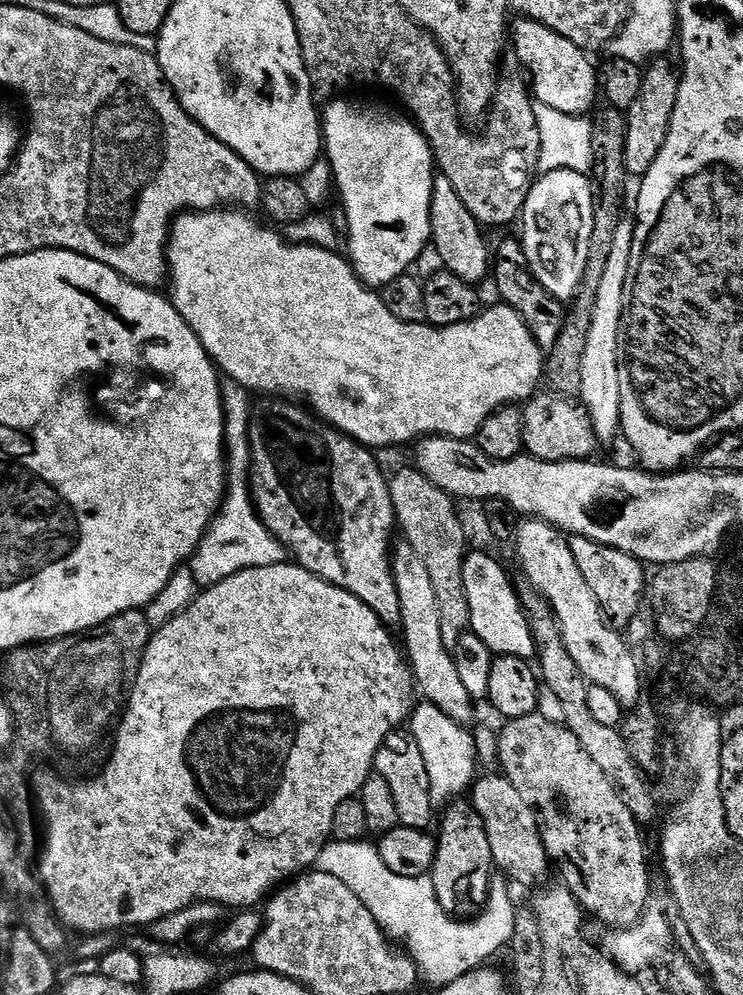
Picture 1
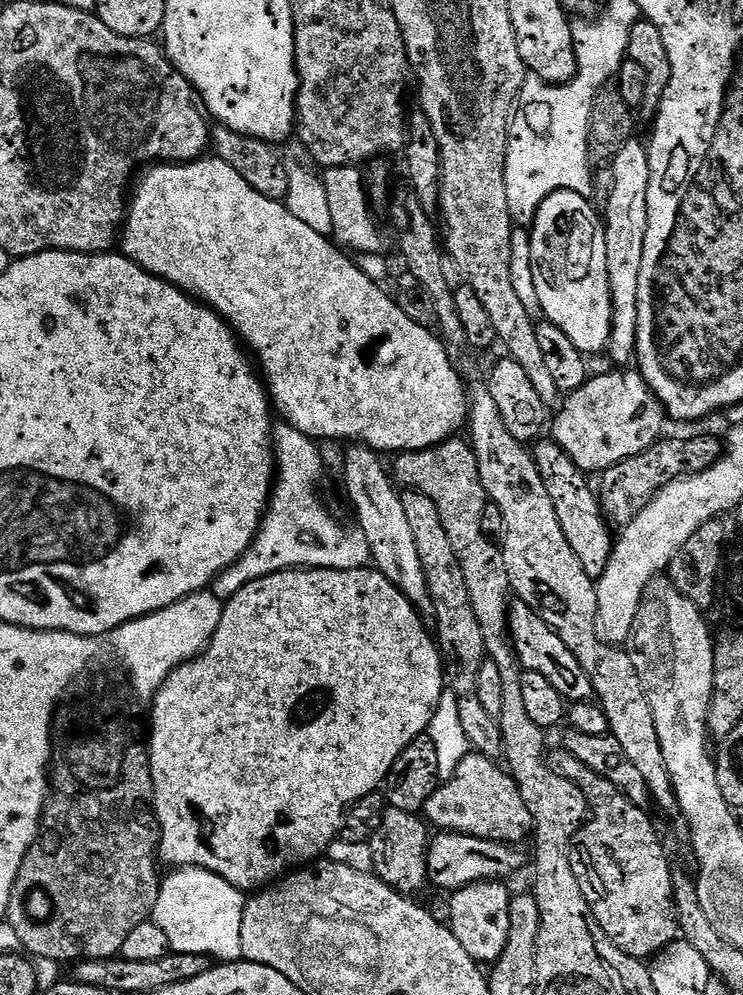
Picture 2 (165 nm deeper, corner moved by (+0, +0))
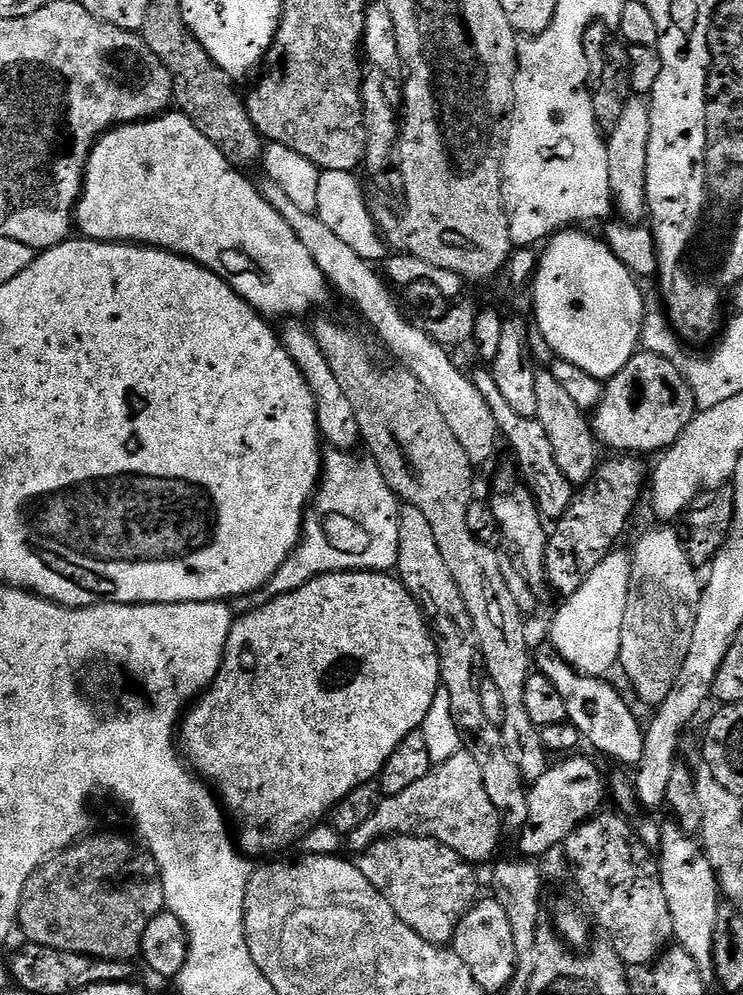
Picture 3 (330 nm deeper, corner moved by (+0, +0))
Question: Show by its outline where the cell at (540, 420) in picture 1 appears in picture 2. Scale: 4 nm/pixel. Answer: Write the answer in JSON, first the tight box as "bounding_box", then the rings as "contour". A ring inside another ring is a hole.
{"bounding_box":[550,371,666,474],"contour":[[[612,371],[616,372],[593,375],[583,386],[567,393],[564,405],[550,420],[551,439],[586,474],[603,473],[605,468],[646,450],[665,435],[666,410],[639,371]]]}

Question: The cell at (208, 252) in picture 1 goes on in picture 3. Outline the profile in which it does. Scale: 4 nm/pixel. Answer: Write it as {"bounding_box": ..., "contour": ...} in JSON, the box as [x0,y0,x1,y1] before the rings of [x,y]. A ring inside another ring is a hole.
{"bounding_box":[74,110,330,318],"contour":[[[169,110],[159,116],[153,116],[150,120],[137,120],[135,124],[117,124],[115,128],[105,132],[92,145],[92,153],[88,156],[88,165],[84,168],[84,191],[80,193],[80,201],[76,203],[74,224],[79,235],[89,240],[127,242],[149,248],[161,248],[167,252],[177,252],[187,260],[201,264],[214,274],[218,274],[255,312],[259,312],[265,318],[273,318],[272,316],[280,316],[279,318],[307,317],[306,314],[311,308],[316,308],[319,304],[327,302],[328,292],[330,293],[328,278],[322,274],[322,270],[318,270],[314,258],[310,258],[310,250],[306,250],[306,246],[302,246],[298,234],[294,234],[294,230],[290,230],[290,222],[286,222],[286,218],[282,218],[282,214],[278,214],[278,210],[274,210],[274,206],[270,206],[270,202],[266,202],[259,187],[255,183],[251,184],[244,176],[247,175],[241,169],[235,168],[224,157],[222,150],[218,150],[218,146],[214,146],[214,142],[210,142],[210,138],[206,138],[206,134],[202,134],[202,130],[198,130],[198,126],[194,126],[194,122],[190,122],[190,118],[186,118],[179,110]]]}

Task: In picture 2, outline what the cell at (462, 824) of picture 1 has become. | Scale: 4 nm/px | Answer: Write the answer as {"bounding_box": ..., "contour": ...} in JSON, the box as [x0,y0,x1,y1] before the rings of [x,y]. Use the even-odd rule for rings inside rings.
{"bounding_box":[447,880,510,966],"contour":[[[482,880],[477,884],[468,884],[451,893],[448,904],[447,923],[452,929],[454,938],[462,942],[462,950],[481,966],[491,966],[505,946],[506,934],[510,928],[508,902],[509,885],[499,880]]]}

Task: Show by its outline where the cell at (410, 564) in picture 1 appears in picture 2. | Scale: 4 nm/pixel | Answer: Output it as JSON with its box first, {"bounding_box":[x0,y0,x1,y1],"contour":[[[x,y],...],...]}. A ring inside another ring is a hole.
{"bounding_box":[344,442,428,606],"contour":[[[359,442],[347,445],[344,452],[344,488],[348,491],[348,500],[356,511],[355,523],[372,551],[371,563],[376,571],[381,572],[406,597],[411,604],[424,606],[428,604],[428,587],[414,546],[414,534],[406,522],[402,511],[400,492],[390,475],[386,464],[383,464],[381,453]]]}

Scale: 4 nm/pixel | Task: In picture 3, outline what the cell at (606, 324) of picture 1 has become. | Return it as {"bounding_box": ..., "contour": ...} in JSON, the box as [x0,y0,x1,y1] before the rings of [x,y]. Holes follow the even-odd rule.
{"bounding_box":[607,97,649,224],"contour":[[[631,97],[615,126],[609,131],[607,158],[610,167],[610,190],[614,212],[623,223],[639,224],[648,216],[646,194],[646,162],[649,160],[649,103],[641,97]]]}

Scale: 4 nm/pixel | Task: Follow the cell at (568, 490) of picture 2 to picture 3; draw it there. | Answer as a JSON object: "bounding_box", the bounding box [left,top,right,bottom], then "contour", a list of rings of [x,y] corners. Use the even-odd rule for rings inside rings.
{"bounding_box":[470,367,574,522],"contour":[[[487,367],[471,369],[470,375],[482,398],[486,398],[486,406],[490,406],[490,414],[500,427],[503,443],[512,447],[512,452],[516,455],[515,467],[518,469],[519,479],[536,500],[541,516],[548,522],[560,520],[562,514],[566,514],[566,510],[572,505],[574,486],[566,478],[566,474],[558,470],[558,462],[554,462],[554,449],[550,447],[550,437],[546,435],[546,430],[542,430],[542,422],[534,418],[522,418],[522,414],[517,414],[506,402],[506,397],[499,392],[498,382],[494,382]]]}

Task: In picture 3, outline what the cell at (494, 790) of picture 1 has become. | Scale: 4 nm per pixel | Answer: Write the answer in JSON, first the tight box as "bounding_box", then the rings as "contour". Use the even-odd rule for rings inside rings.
{"bounding_box":[346,750,502,866],"contour":[[[463,750],[454,754],[454,758],[446,758],[446,762],[435,765],[414,786],[402,790],[402,794],[384,796],[380,805],[358,826],[358,830],[347,833],[346,844],[353,848],[356,854],[364,852],[376,840],[384,840],[387,836],[429,836],[440,844],[450,846],[461,858],[480,866],[483,860],[488,860],[500,848],[500,832],[502,825],[498,818],[498,810],[494,810],[494,802],[486,794],[486,786],[482,786],[482,770],[470,753]]]}

